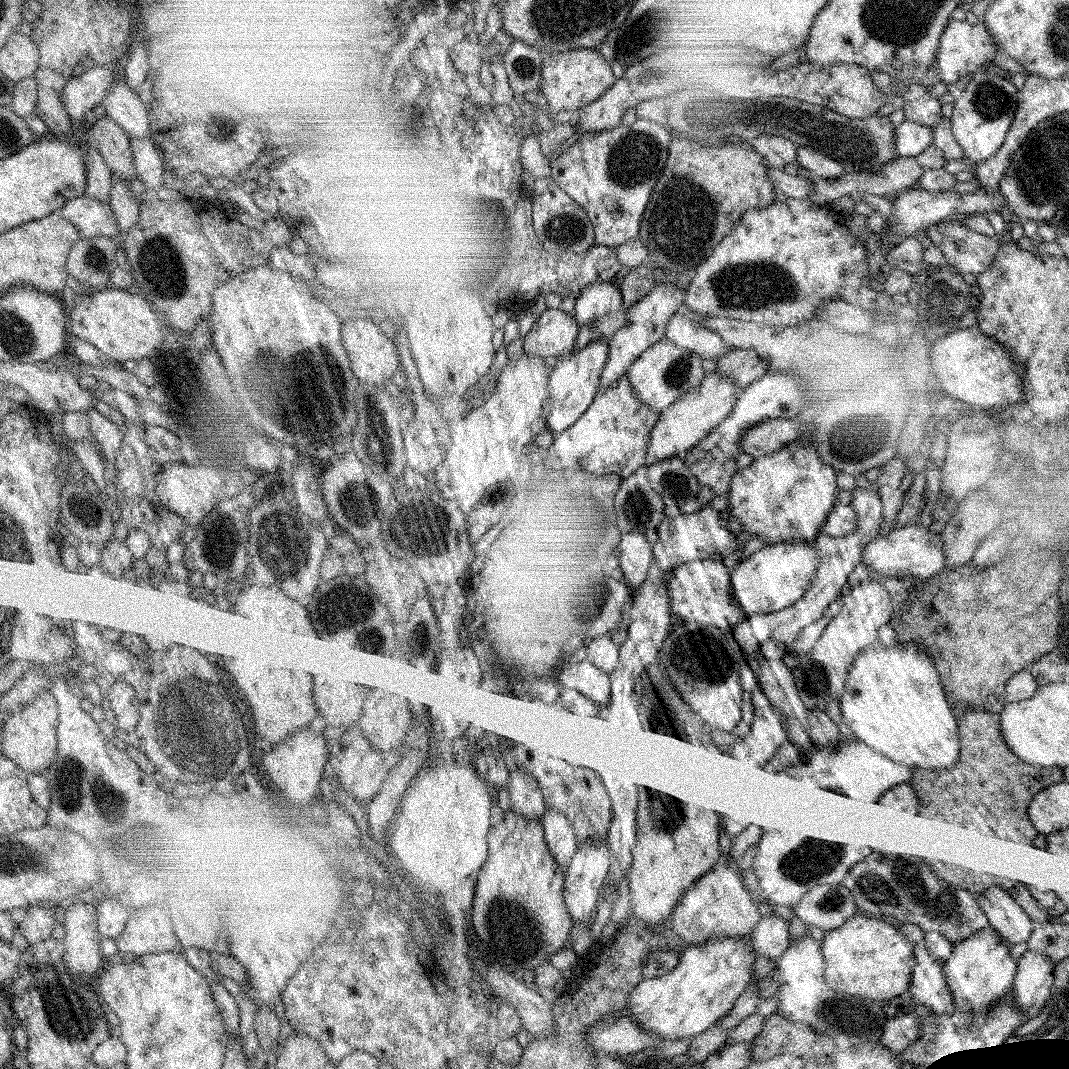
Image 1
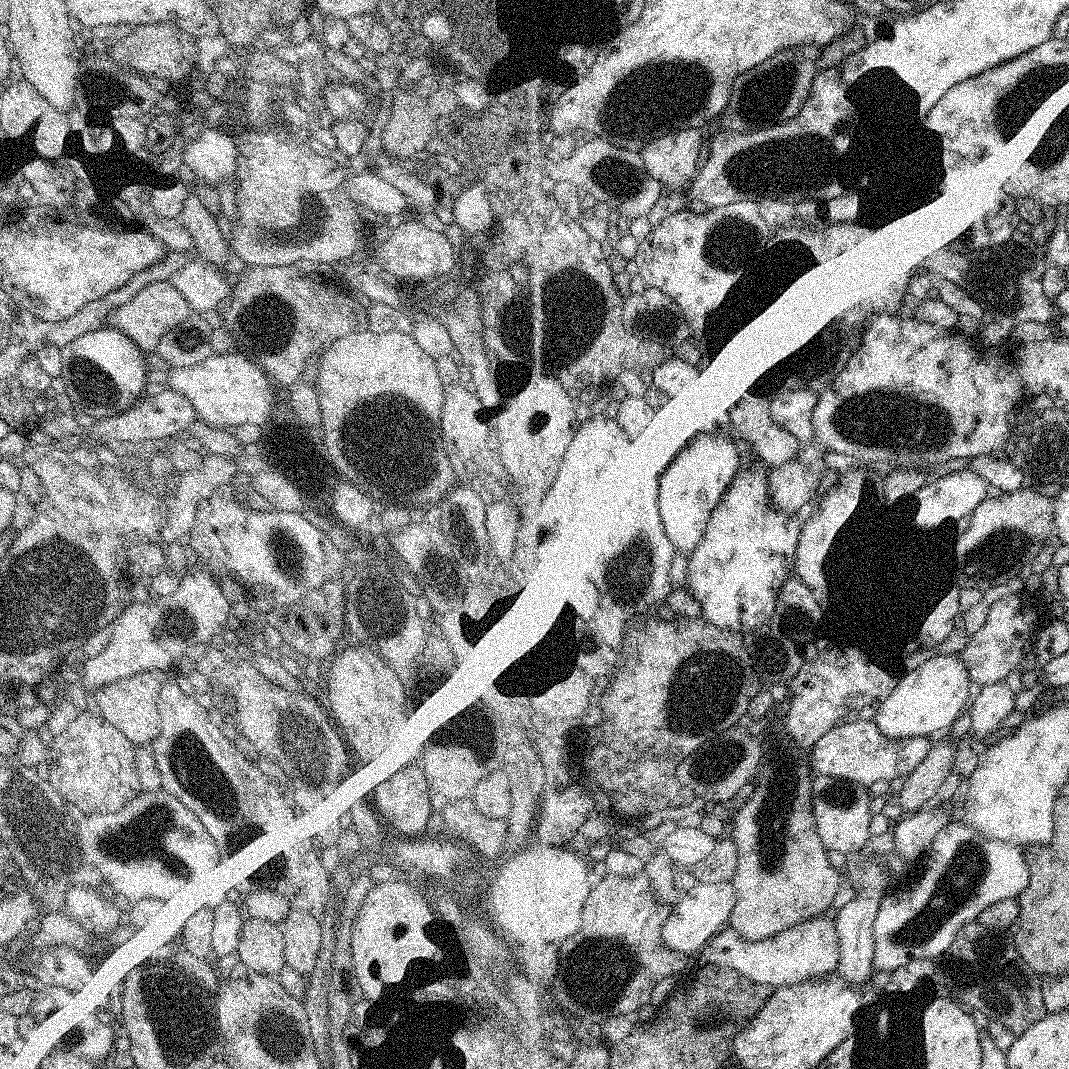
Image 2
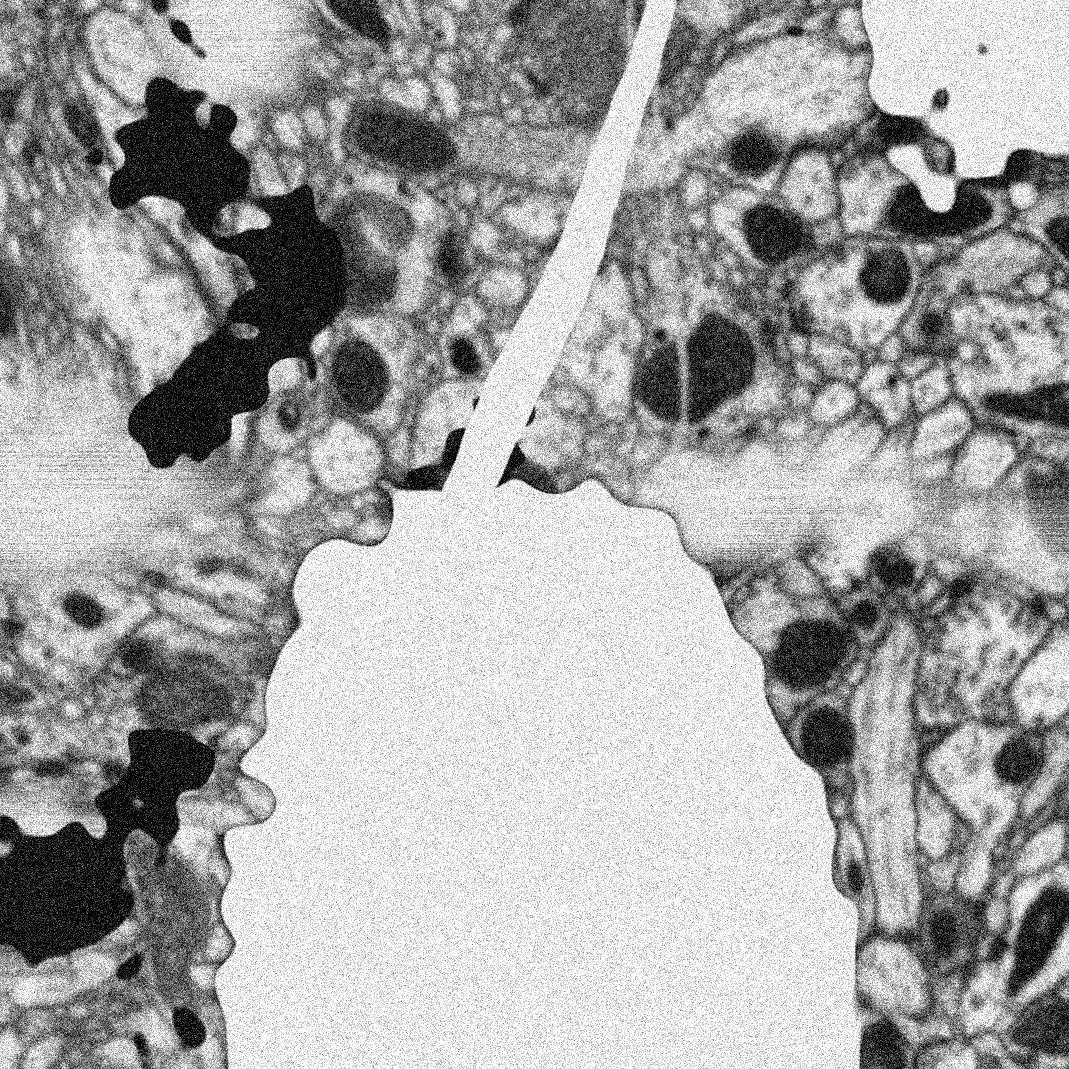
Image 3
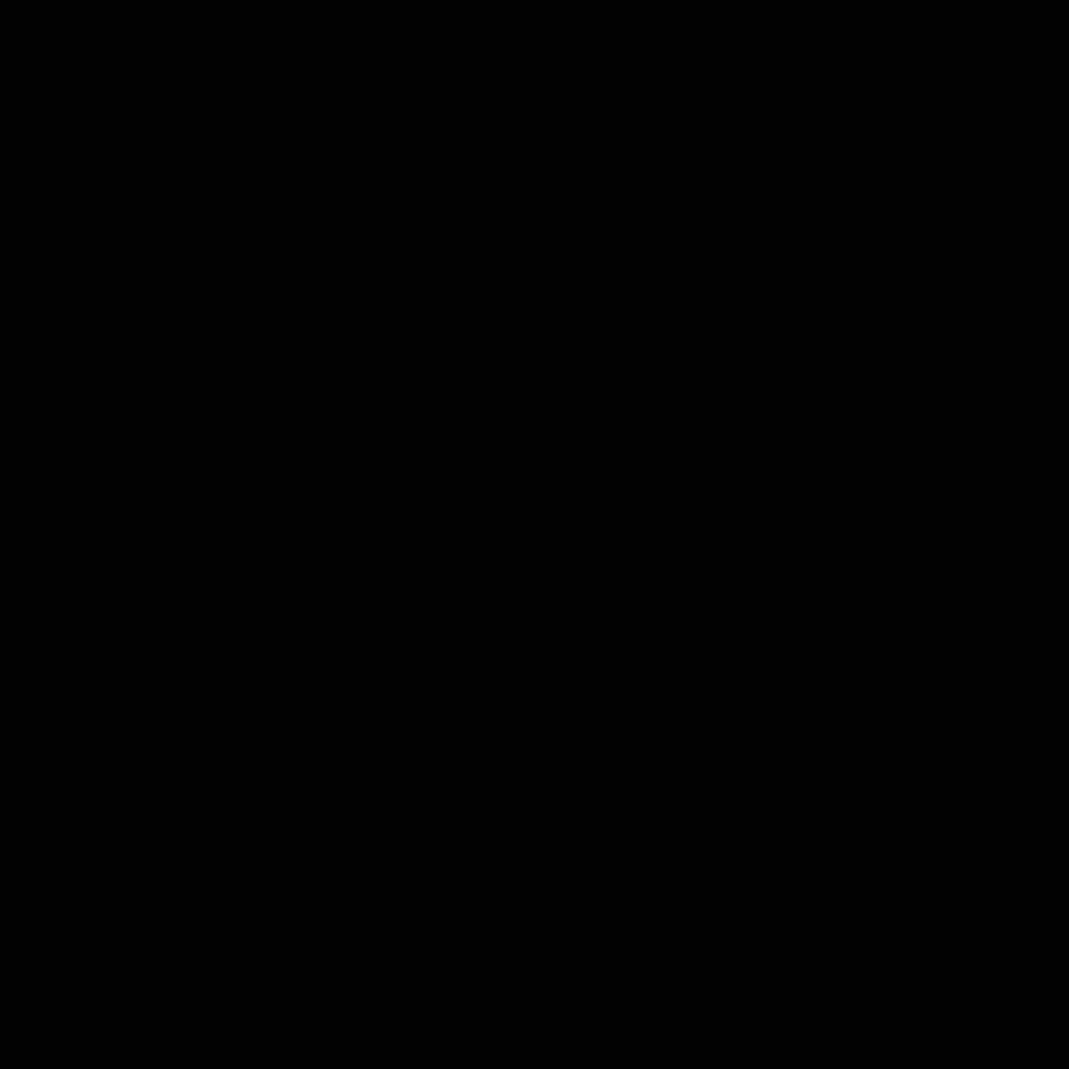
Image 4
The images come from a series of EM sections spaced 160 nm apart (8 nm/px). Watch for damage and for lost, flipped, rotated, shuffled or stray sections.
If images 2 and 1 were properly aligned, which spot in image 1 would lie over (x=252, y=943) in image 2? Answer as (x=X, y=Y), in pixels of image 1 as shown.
(x=153, y=920)

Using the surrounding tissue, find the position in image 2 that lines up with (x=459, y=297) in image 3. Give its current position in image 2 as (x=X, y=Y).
(x=379, y=249)

